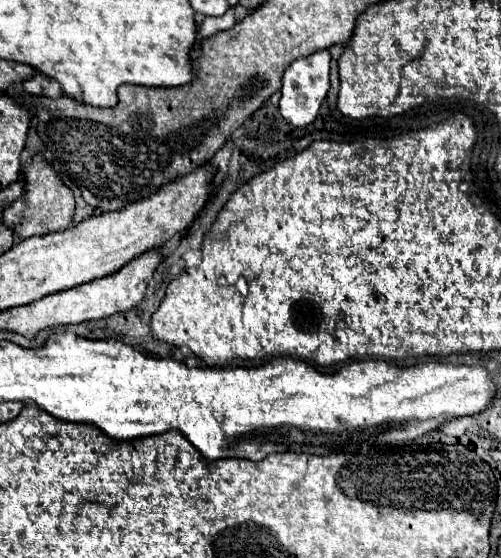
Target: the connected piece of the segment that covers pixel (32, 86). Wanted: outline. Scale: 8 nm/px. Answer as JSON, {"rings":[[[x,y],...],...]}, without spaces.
{"rings":[[[38,73],[36,77],[32,77],[30,81],[24,83],[24,91],[32,93],[32,95],[38,95],[38,93],[42,93],[42,83],[44,83],[44,75]]]}

